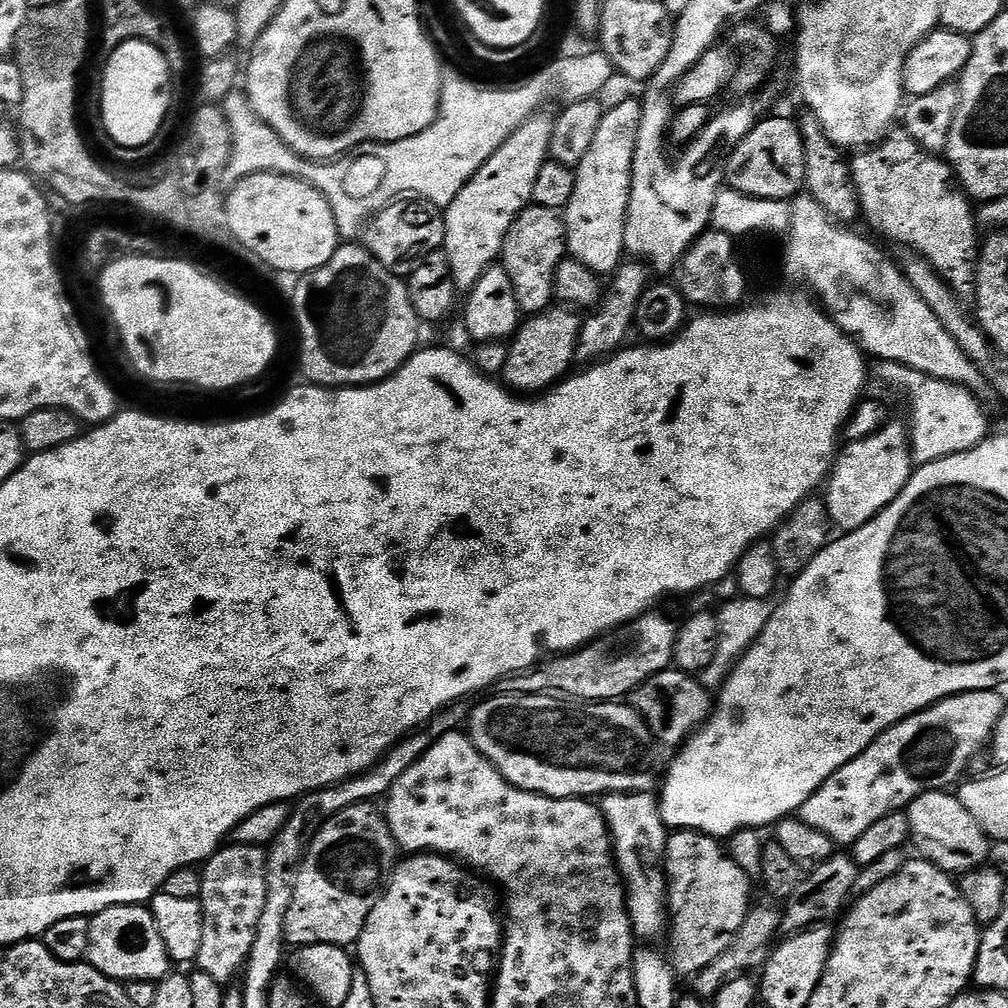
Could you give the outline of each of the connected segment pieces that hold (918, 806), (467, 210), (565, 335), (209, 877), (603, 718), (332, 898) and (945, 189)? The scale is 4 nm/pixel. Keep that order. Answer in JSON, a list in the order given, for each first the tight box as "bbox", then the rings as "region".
[{"bbox":[906,790,989,874],"region":[[[948,790],[927,792],[908,805],[906,811],[911,843],[916,843],[916,848],[920,851],[917,853],[934,866],[949,874],[963,874],[989,863],[988,835],[982,826],[978,826],[978,822],[974,822],[970,810],[962,806],[959,795]]]},{"bbox":[443,114,554,294],"region":[[[537,114],[526,121],[498,150],[482,165],[481,168],[468,179],[468,184],[458,190],[458,194],[453,200],[447,201],[444,213],[444,246],[443,254],[448,259],[450,274],[454,286],[461,293],[467,294],[472,291],[472,287],[480,281],[482,274],[493,267],[500,259],[500,252],[504,249],[506,234],[510,234],[510,226],[522,214],[522,210],[532,203],[534,194],[534,181],[538,179],[538,170],[549,163],[550,160],[550,138],[554,125],[553,117]]]},{"bbox":[502,306,582,394],"region":[[[553,306],[529,315],[511,337],[502,380],[513,393],[543,394],[573,371],[572,364],[577,363],[576,347],[580,341],[582,320],[575,316],[575,311],[567,310],[572,311],[564,306]]]},{"bbox":[194,843,268,985],"region":[[[229,843],[221,847],[203,865],[200,872],[200,909],[202,910],[201,945],[198,946],[194,964],[199,971],[210,974],[214,982],[231,985],[232,979],[239,977],[248,961],[250,946],[254,946],[254,934],[258,930],[258,918],[262,918],[262,906],[266,904],[266,862],[268,853],[263,847],[255,848],[245,844]]]},{"bbox":[466,694,666,800],"region":[[[503,694],[492,696],[481,702],[477,708],[471,709],[466,721],[467,735],[471,736],[474,746],[497,768],[508,783],[523,792],[539,792],[542,796],[553,796],[555,800],[570,800],[573,798],[603,798],[609,794],[631,794],[633,792],[655,793],[661,787],[662,777],[666,772],[665,749],[655,734],[648,729],[648,723],[624,702],[565,702],[552,694],[543,696],[522,696],[519,694]]]},{"bbox":[285,803,398,948],"region":[[[375,803],[355,804],[330,818],[318,830],[307,854],[296,872],[294,897],[286,912],[285,941],[294,948],[309,944],[335,944],[346,948],[360,939],[366,918],[382,894],[382,885],[393,871],[398,845],[388,829],[387,819],[376,809]]]},{"bbox":[851,130,978,298],"region":[[[892,130],[879,144],[855,153],[851,157],[852,180],[860,196],[863,219],[868,219],[873,230],[904,248],[912,248],[915,255],[924,257],[934,270],[954,289],[961,298],[972,298],[976,294],[976,262],[978,259],[977,217],[973,201],[957,187],[955,172],[947,159],[925,152],[903,130]]]}]

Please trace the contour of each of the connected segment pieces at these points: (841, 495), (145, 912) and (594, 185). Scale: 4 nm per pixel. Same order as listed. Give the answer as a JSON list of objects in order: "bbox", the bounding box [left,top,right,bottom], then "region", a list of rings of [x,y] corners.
[{"bbox":[826,418,914,533],"region":[[[896,418],[889,419],[883,428],[861,440],[845,443],[839,449],[835,464],[826,481],[826,503],[833,525],[841,533],[853,532],[886,510],[912,477],[914,461],[910,428]]]},{"bbox":[86,904,170,982],"region":[[[139,904],[110,906],[91,917],[90,946],[86,960],[102,974],[121,982],[129,980],[159,982],[170,972],[166,942],[162,942],[162,934],[158,934],[158,926],[151,911]]]},{"bbox":[562,99,640,278],"region":[[[639,99],[624,100],[621,104],[616,104],[613,108],[609,107],[605,111],[602,122],[598,122],[598,134],[594,134],[594,142],[590,146],[586,158],[582,158],[582,162],[577,164],[574,169],[576,174],[574,195],[567,206],[562,209],[562,219],[568,239],[567,255],[571,259],[582,262],[582,266],[586,266],[601,278],[611,277],[626,256],[624,251],[626,210],[632,189],[632,163],[640,125],[640,106]]]}]

